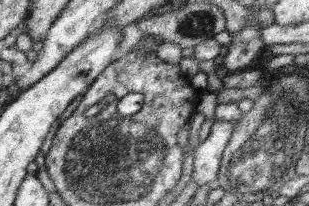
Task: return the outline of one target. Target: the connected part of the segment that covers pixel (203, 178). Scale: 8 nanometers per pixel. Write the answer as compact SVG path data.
M214 120L210 134L196 147L191 180L199 187L202 184L208 184L208 186L218 188L217 174L223 152L232 137L235 126L237 126L237 121L228 123Z

